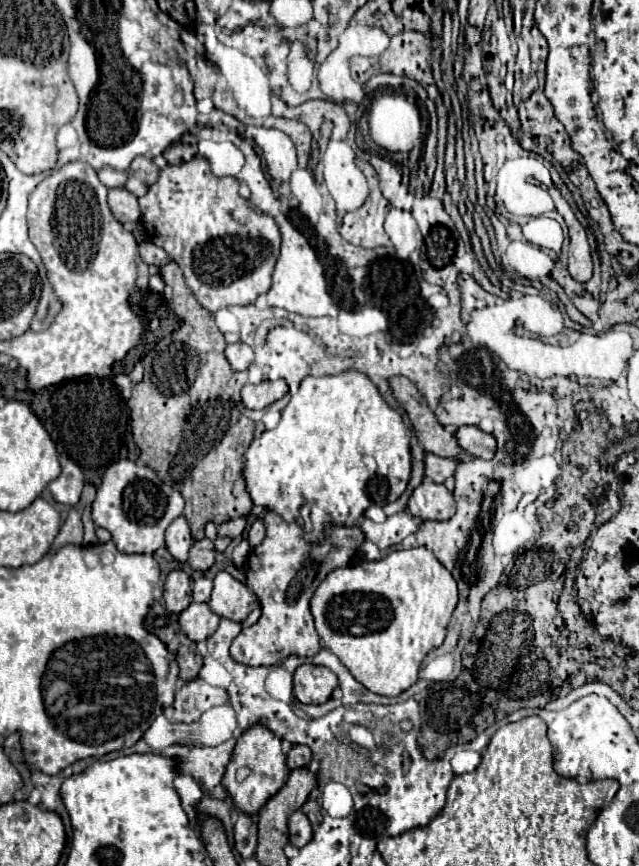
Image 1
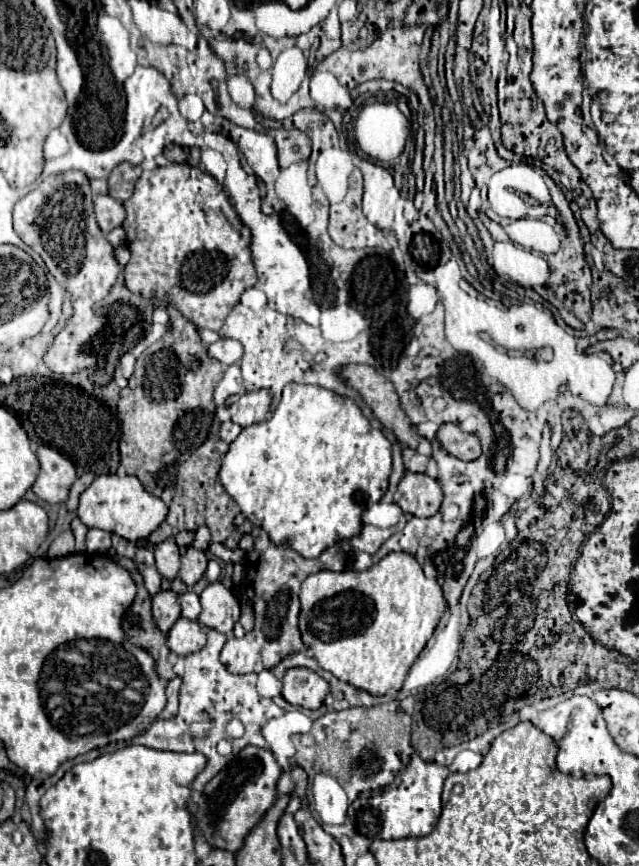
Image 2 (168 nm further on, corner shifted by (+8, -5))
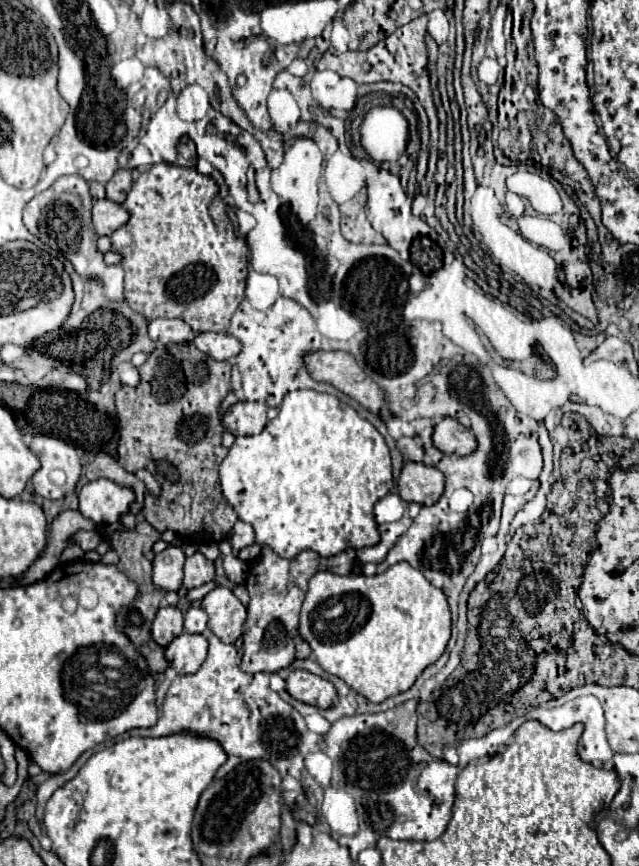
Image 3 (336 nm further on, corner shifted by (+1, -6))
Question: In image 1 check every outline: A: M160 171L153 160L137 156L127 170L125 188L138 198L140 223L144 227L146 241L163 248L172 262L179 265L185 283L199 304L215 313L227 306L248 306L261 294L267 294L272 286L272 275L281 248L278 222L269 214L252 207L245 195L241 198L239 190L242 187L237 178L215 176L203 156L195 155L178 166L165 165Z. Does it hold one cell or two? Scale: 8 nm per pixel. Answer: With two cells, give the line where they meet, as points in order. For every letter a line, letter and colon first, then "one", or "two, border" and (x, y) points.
A: two, border (160, 172), (158, 178), (138, 199)

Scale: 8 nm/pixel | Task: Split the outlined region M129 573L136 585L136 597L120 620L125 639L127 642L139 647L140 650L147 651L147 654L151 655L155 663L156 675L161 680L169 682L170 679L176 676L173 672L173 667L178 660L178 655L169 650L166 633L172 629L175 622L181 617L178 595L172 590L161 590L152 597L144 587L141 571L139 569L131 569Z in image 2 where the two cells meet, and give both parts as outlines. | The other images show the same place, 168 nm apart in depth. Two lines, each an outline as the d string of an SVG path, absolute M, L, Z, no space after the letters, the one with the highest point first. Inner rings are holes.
M139 569L129 570L136 585L136 597L122 616L121 627L125 639L140 650L147 651L155 663L156 675L166 682L175 677L173 667L178 655L169 650L166 633L159 631L152 616L152 596L144 587Z
M161 590L152 597L152 616L162 633L168 633L181 617L178 595L172 590Z

